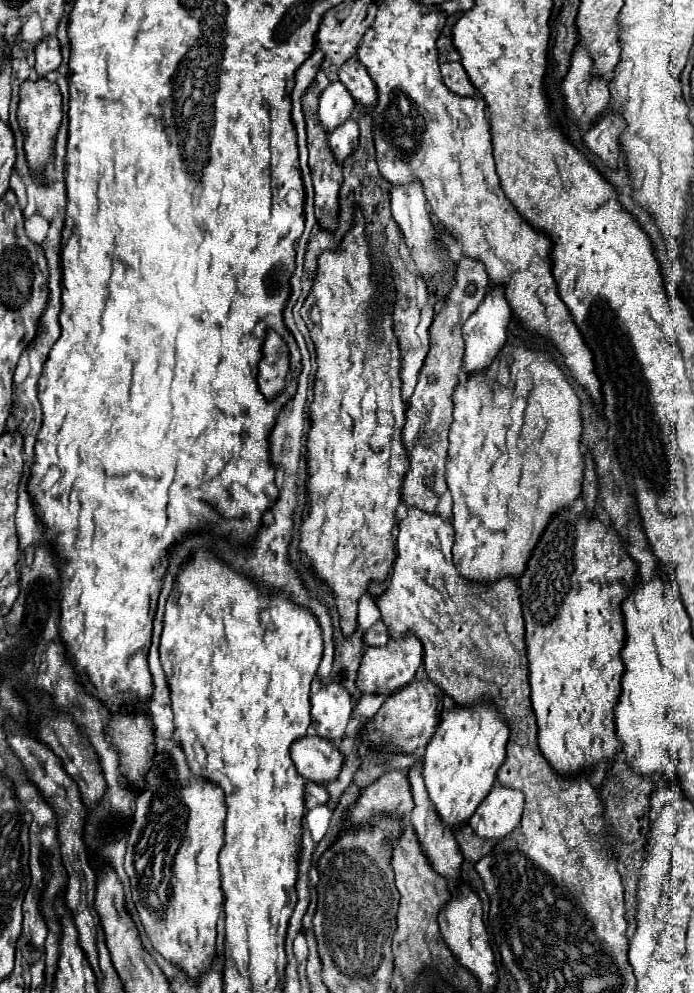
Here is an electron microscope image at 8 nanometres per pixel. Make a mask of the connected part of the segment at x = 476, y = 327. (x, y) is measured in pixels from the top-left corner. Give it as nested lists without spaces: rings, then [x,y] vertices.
[[[495,285],[493,289],[487,291],[485,299],[481,301],[481,305],[477,307],[477,311],[465,321],[463,325],[463,339],[465,339],[465,369],[467,373],[475,373],[475,371],[483,371],[489,367],[489,363],[493,361],[493,357],[497,355],[497,351],[503,347],[503,343],[507,341],[507,325],[511,319],[513,311],[507,303],[505,297],[505,287],[503,285]]]

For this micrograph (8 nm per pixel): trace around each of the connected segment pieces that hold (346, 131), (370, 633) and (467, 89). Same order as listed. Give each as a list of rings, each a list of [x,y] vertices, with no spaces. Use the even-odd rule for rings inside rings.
[[[349,117],[349,121],[341,123],[337,129],[333,129],[333,133],[329,133],[329,147],[337,163],[343,163],[343,159],[347,159],[347,155],[353,153],[357,143],[359,143],[359,125],[357,119],[353,117]]]
[[[381,619],[373,627],[369,627],[363,635],[363,643],[367,647],[379,647],[379,645],[385,645],[387,641],[389,641],[389,631]]]
[[[441,63],[441,75],[445,85],[455,93],[455,95],[463,95],[463,97],[473,97],[477,93],[477,89],[473,87],[473,83],[469,81],[465,69],[461,63]]]

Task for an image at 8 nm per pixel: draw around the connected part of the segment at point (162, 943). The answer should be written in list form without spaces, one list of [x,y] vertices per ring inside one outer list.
[[[177,741],[171,751],[157,751],[153,755],[149,773],[145,777],[145,789],[135,797],[135,815],[127,841],[125,871],[131,877],[131,893],[139,913],[139,919],[153,943],[153,947],[169,961],[179,965],[191,977],[199,977],[215,953],[217,919],[223,903],[221,873],[217,855],[223,847],[223,821],[225,821],[225,793],[205,781],[205,777],[193,777],[185,761],[185,753]]]

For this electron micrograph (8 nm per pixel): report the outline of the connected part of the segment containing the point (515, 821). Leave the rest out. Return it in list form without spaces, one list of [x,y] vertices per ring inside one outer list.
[[[495,783],[469,819],[469,825],[479,837],[503,839],[521,823],[523,807],[525,795],[521,791]]]

